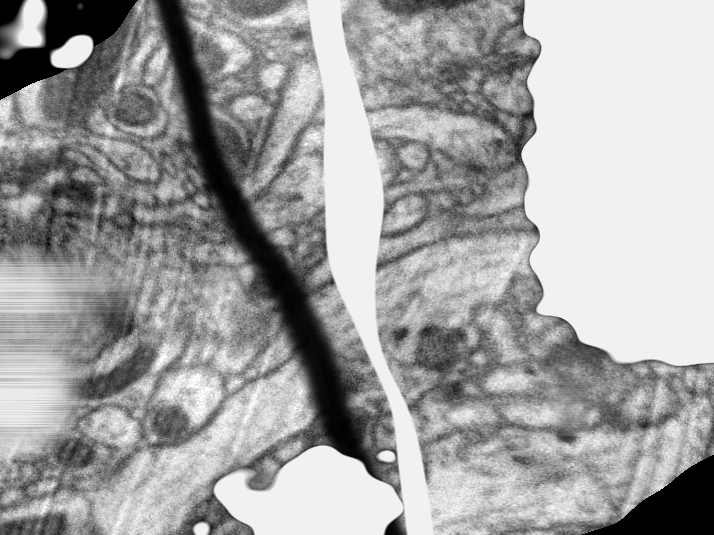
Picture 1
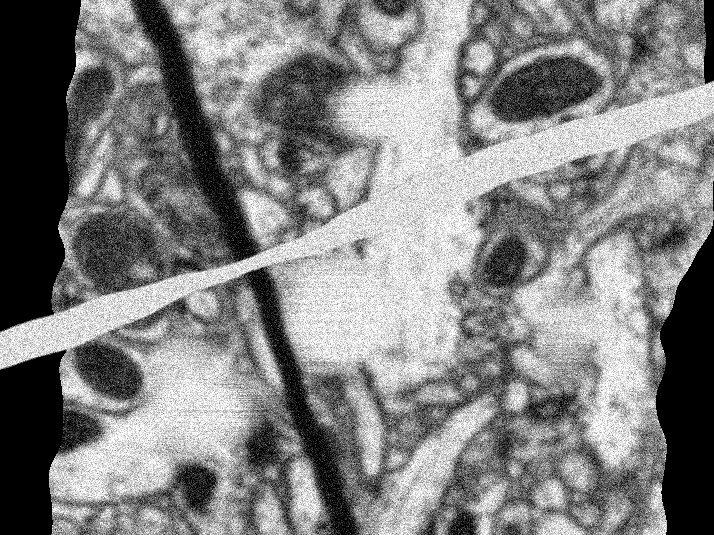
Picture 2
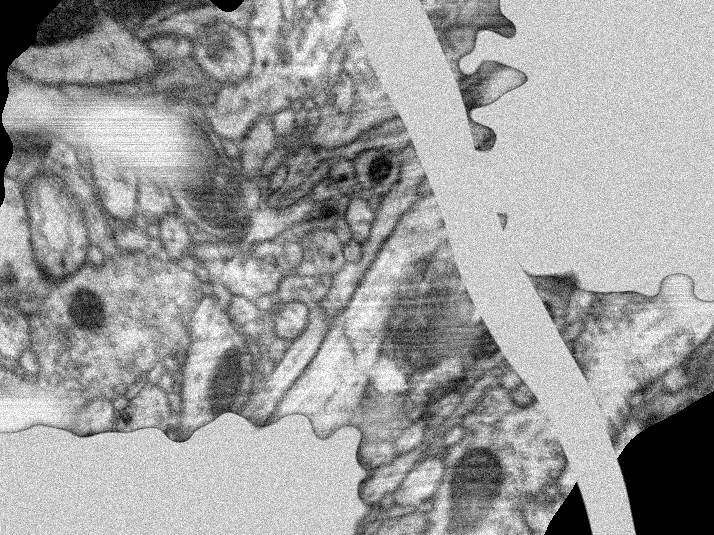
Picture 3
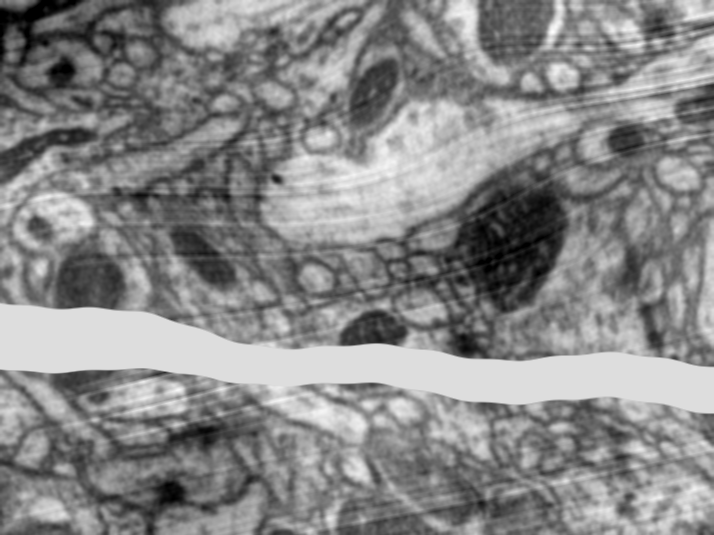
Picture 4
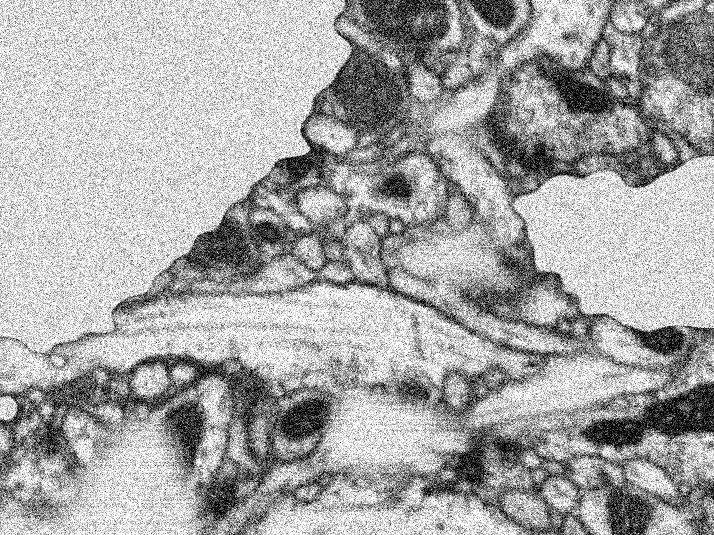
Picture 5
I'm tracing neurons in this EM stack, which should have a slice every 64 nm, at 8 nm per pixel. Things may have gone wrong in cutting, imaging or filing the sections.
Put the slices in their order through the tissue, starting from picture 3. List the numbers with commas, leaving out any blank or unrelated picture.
3, 1, 5, 2, 4

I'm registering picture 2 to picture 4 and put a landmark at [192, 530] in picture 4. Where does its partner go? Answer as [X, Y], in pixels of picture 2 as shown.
[151, 461]

